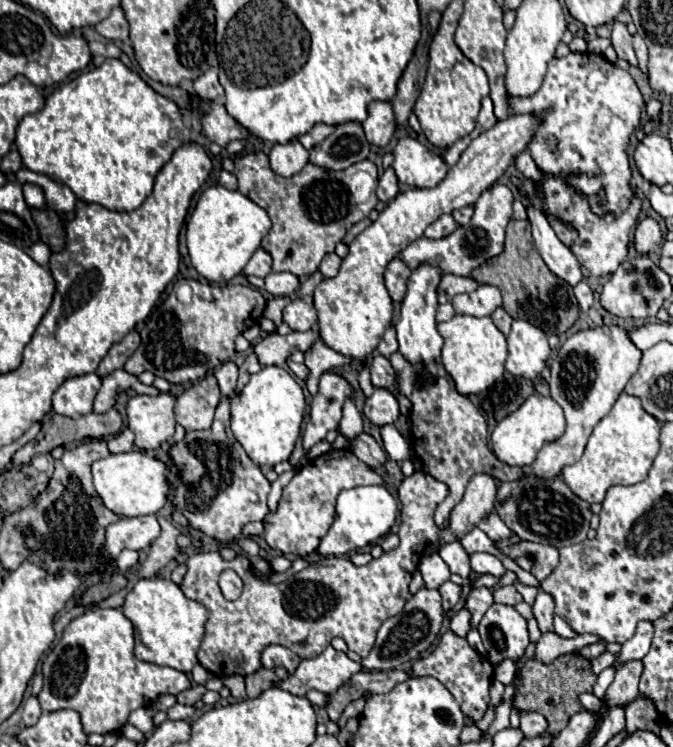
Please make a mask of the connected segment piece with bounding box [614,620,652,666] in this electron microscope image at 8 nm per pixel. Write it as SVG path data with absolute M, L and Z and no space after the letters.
M640 622L636 628L636 634L622 644L622 652L616 656L614 666L626 660L642 660L648 650L650 650L650 640L652 640L652 622Z

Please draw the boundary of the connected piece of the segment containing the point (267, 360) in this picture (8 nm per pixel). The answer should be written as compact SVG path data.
M308 330L308 332L292 332L288 336L280 336L280 334L268 334L264 336L260 342L254 344L254 354L258 356L258 362L262 366L280 366L284 364L296 350L306 352L314 340L318 338L316 330Z

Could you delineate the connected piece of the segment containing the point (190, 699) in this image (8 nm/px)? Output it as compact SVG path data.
M192 684L192 688L188 688L186 692L178 694L178 702L182 702L182 704L196 704L198 700L202 700L204 692L206 692L206 686Z

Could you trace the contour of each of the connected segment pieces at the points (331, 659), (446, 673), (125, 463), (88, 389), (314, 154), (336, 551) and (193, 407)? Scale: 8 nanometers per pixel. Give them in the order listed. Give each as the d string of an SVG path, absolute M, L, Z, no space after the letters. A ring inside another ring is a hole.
M328 646L320 656L302 660L296 672L288 676L284 682L280 682L278 688L296 696L304 696L308 690L332 694L356 672L362 670L364 668L358 662L350 660L344 652L338 652L332 646Z
M446 632L436 650L426 656L420 658L418 662L412 664L412 672L416 676L434 676L436 680L440 680L448 692L454 696L454 700L458 702L458 706L462 708L462 712L466 716L472 716L472 720L480 720L490 704L490 696L488 696L488 688L492 684L492 674L494 674L494 666L490 664L490 660L482 654L478 654L468 642L466 638L458 638L454 632Z
M132 450L126 454L110 454L108 458L96 460L92 464L94 488L102 498L104 506L120 516L144 516L156 514L168 500L168 466L156 458L146 456L140 450Z
M94 372L76 376L76 378L68 378L54 392L52 410L68 418L80 418L92 412L92 402L94 402L98 388L100 388L100 376Z
M338 124L324 142L310 150L310 162L328 170L346 170L362 162L368 152L370 144L360 124Z
M358 486L342 490L336 504L336 520L328 534L322 538L318 552L322 556L346 556L358 548L364 548L378 538L384 538L396 522L398 504L384 486Z
M208 374L204 380L190 386L176 398L174 418L186 430L210 428L218 402L220 402L220 390L216 378Z

